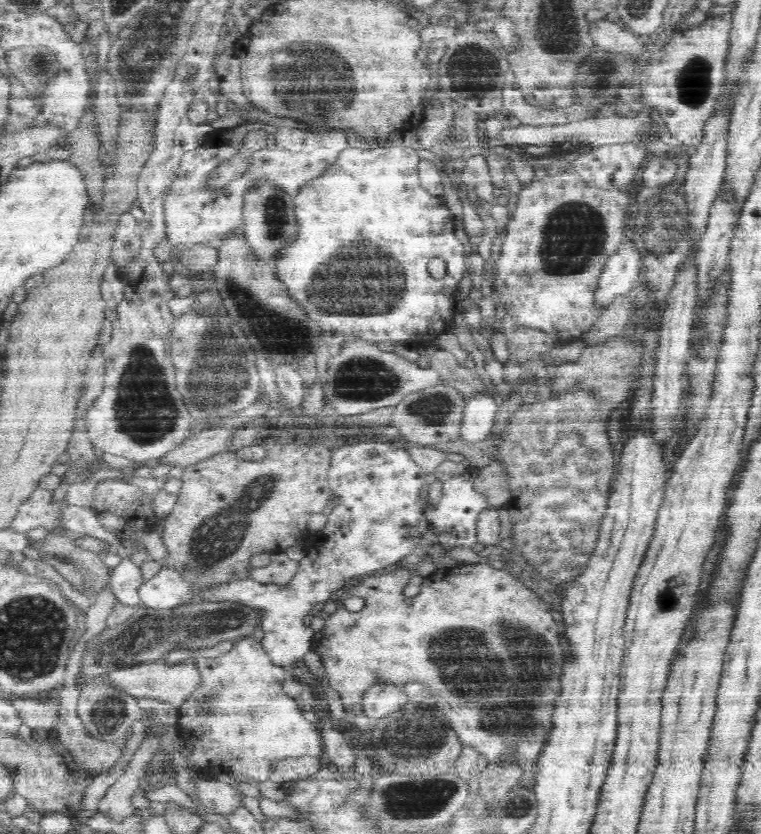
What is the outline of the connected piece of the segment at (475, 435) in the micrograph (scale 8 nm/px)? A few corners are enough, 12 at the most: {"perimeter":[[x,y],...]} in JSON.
{"perimeter":[[490,390],[464,408],[461,437],[490,437],[497,412]]}

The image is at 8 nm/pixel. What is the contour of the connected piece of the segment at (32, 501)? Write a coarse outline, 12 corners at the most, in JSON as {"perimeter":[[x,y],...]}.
{"perimeter":[[37,487],[20,502],[10,528],[17,533],[59,522],[61,503]]}

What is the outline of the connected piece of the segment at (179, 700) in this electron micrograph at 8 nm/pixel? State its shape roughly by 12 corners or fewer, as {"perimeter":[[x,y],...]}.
{"perimeter":[[196,661],[138,663],[111,671],[134,697],[177,709],[201,687]]}

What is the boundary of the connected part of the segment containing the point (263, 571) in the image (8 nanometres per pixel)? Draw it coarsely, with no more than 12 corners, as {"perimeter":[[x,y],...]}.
{"perimeter":[[286,553],[271,555],[251,579],[286,588],[298,572],[298,561]]}

